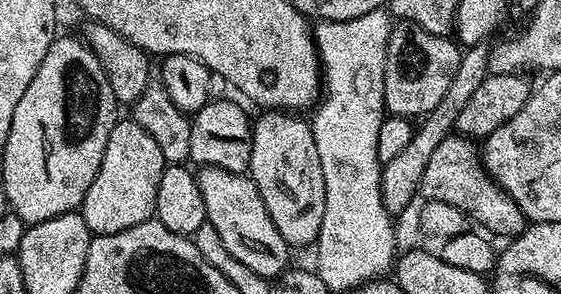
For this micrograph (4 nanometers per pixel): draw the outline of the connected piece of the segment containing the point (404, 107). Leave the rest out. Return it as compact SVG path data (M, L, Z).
M410 23L392 24L385 59L386 112L393 117L408 119L419 119L431 113L433 107L445 99L453 75L457 75L460 56L460 46L450 36L433 35L425 31L425 27Z

